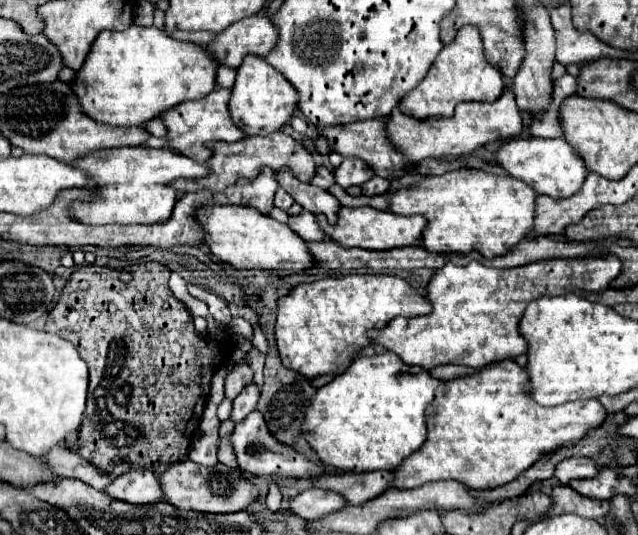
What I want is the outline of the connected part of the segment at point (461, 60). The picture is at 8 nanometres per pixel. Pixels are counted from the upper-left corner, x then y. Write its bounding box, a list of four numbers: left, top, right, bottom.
[399,25,505,119]

